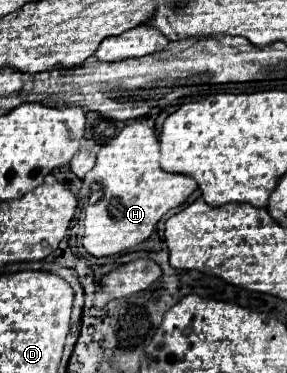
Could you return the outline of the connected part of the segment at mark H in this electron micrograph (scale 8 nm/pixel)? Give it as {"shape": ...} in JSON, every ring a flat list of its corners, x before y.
{"shape":[[134,120,126,124,114,140,100,148,96,166,82,180,78,192,84,210,82,246,96,258,128,252,150,238,158,220,168,210,184,204,196,188,198,184,194,178,168,174,160,168,158,138,146,122]]}

